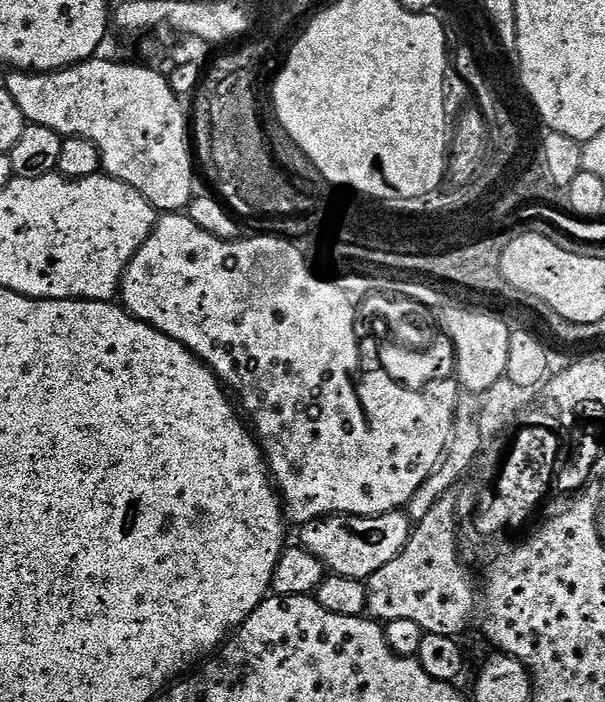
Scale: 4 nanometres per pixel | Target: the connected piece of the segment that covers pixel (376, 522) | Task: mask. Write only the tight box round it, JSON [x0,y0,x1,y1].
[299,511,410,581]

